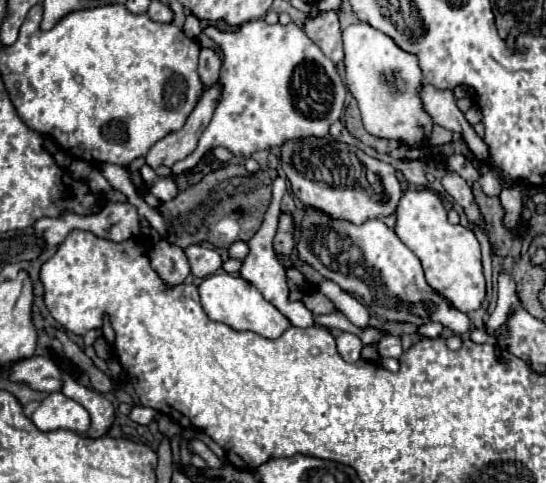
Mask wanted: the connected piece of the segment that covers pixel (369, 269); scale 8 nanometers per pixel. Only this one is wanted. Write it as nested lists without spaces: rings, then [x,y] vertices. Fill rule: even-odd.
[[[305,206],[303,218],[295,224],[295,240],[299,260],[313,266],[321,276],[333,280],[343,290],[359,294],[377,316],[385,320],[411,322],[423,326],[429,320],[441,322],[455,334],[469,330],[467,314],[453,308],[441,294],[437,294],[423,276],[419,258],[387,228],[381,218],[371,218],[363,224],[331,218],[323,210]]]

